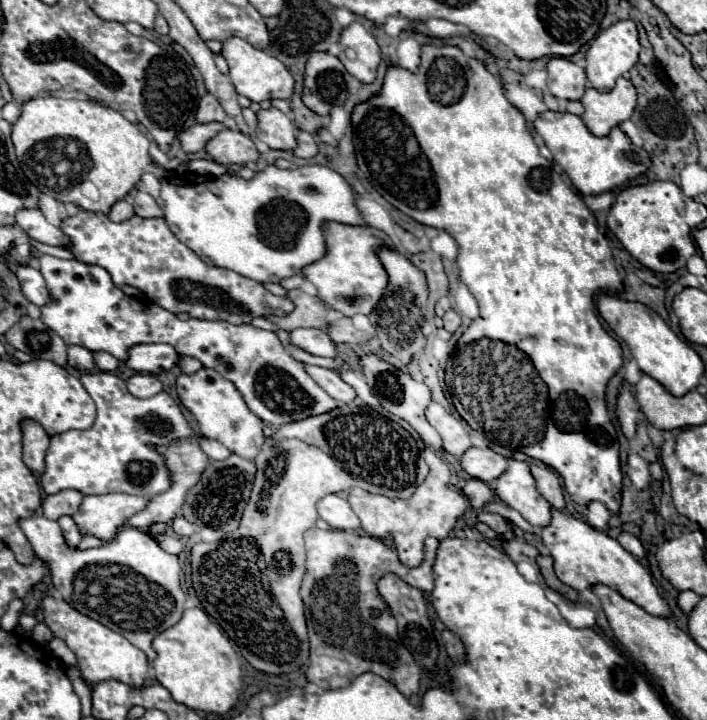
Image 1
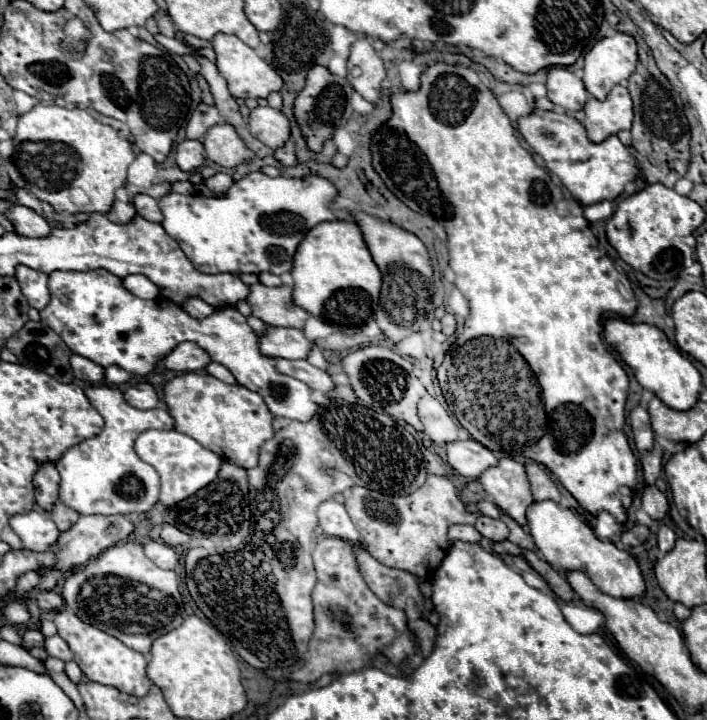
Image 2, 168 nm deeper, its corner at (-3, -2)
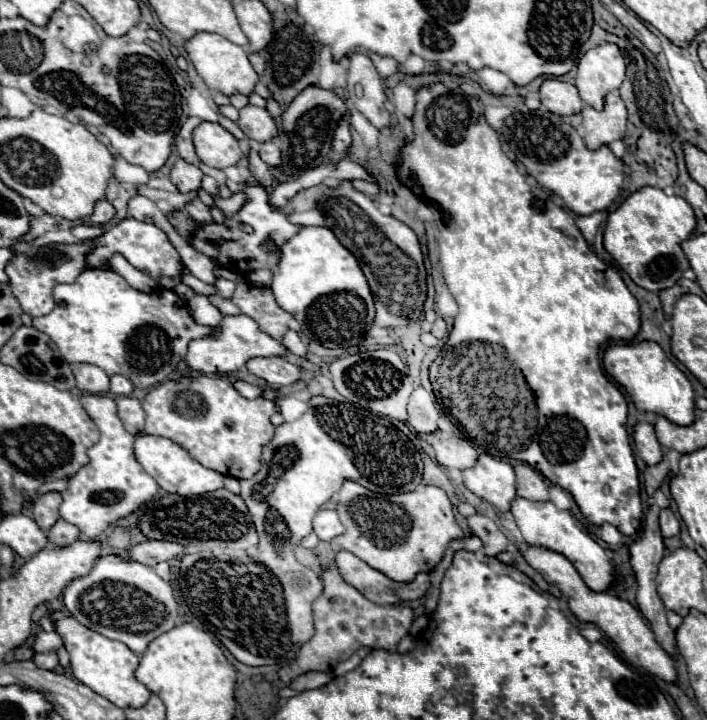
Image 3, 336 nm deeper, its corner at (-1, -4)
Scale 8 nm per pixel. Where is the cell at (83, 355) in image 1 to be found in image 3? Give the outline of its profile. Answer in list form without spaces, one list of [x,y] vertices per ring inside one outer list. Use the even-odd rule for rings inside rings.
[[[73,363],[71,369],[73,369],[79,391],[91,393],[91,395],[101,395],[101,393],[109,391],[109,375],[103,369],[99,369],[97,365]]]

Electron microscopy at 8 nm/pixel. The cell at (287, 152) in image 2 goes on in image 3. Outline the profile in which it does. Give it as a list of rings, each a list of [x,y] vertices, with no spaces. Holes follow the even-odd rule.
[[[265,141],[259,145],[259,157],[269,165],[269,167],[279,167],[281,165],[281,151],[275,141]]]

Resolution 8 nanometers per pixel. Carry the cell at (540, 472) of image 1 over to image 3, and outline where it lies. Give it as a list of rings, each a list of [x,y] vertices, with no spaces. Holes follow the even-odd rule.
[[[517,463],[515,475],[517,475],[515,489],[517,489],[519,497],[531,499],[531,501],[547,501],[549,499],[547,485],[545,485],[543,477],[533,467],[529,467],[527,463]]]

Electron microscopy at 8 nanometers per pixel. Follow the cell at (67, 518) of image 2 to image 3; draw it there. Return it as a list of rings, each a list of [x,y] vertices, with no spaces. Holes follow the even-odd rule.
[[[59,519],[59,521],[47,531],[49,545],[53,545],[53,547],[67,547],[67,545],[75,543],[79,537],[81,537],[81,533],[77,531],[77,527],[65,523],[63,519]]]

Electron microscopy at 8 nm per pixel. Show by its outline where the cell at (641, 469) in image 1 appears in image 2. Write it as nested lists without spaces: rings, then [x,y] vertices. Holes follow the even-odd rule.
[[[647,485],[641,493],[641,505],[647,511],[647,515],[651,519],[663,519],[667,515],[667,497],[655,487],[655,485]]]

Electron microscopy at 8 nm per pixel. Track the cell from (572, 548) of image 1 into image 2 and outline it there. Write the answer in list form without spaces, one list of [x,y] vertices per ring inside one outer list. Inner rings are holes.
[[[537,501],[531,505],[529,513],[529,531],[535,545],[543,551],[545,561],[559,573],[583,571],[585,575],[603,589],[603,593],[621,599],[639,599],[645,595],[645,581],[637,561],[625,551],[615,547],[611,541],[601,541],[593,529],[583,521],[581,515],[571,509],[561,509],[553,501]]]

